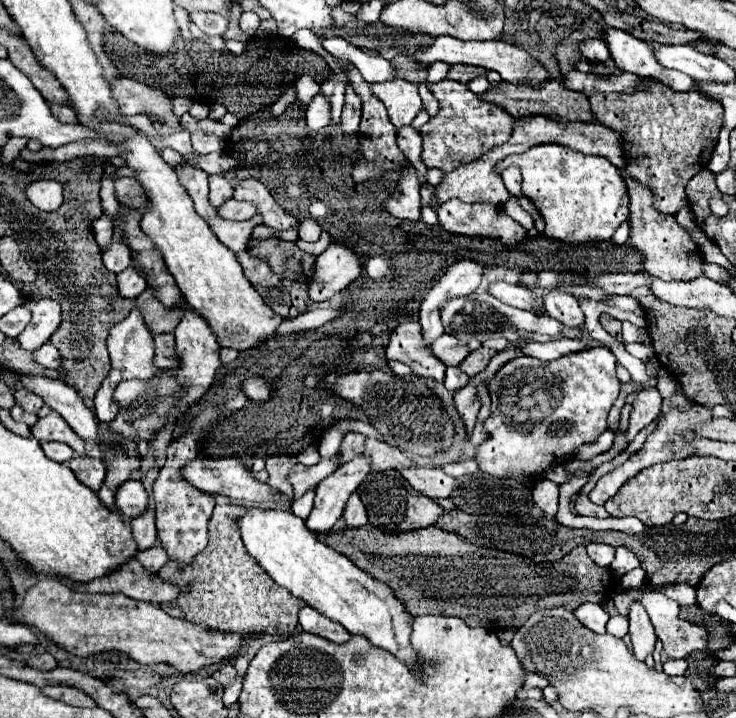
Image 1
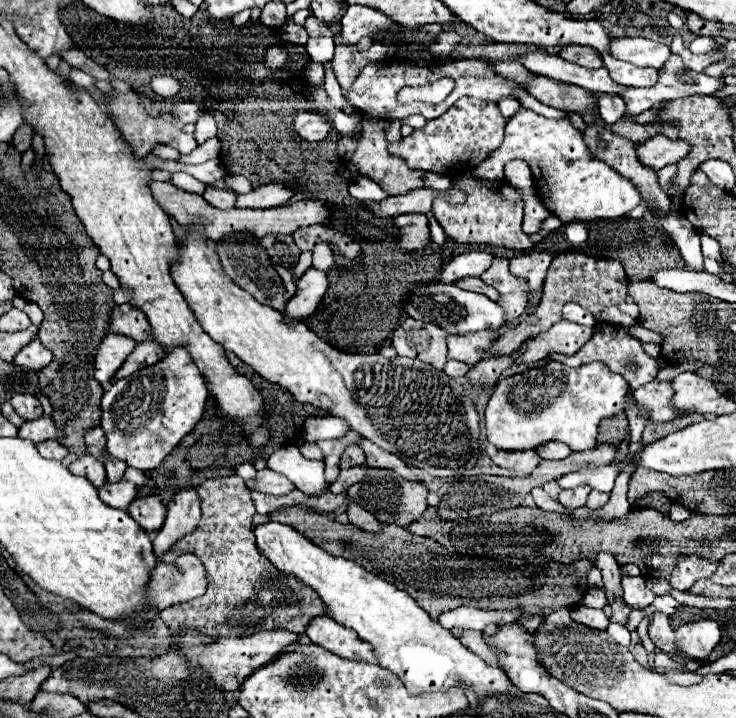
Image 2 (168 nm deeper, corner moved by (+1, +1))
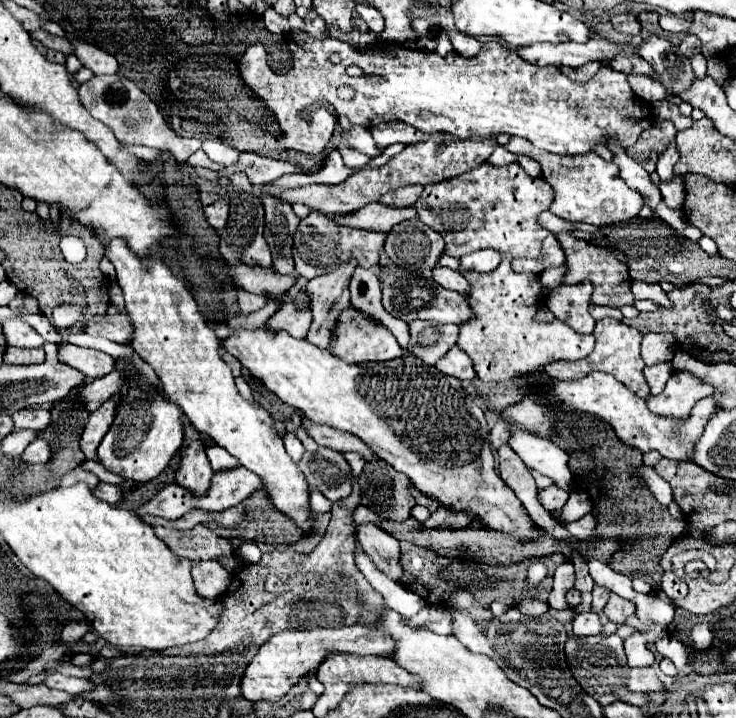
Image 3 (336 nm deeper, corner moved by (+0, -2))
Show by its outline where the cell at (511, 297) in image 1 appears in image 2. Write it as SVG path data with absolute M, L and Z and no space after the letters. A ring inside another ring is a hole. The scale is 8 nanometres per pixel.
M466 278L466 280L460 280L460 282L458 282L458 286L460 286L460 288L464 288L464 290L470 290L470 292L486 294L486 296L488 296L488 298L492 298L492 300L498 300L498 298L500 298L498 290L496 290L496 288L492 288L492 286L488 286L482 278Z

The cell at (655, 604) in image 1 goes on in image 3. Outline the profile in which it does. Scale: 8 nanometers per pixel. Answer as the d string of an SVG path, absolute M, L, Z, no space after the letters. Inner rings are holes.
M701 623L701 625L695 625L693 627L693 643L695 643L695 649L709 649L711 647L711 641L713 641L713 633L711 633L711 627Z

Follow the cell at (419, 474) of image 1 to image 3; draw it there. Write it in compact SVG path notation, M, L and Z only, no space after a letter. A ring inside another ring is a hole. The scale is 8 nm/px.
M301 425L301 427L307 431L307 435L309 435L315 443L319 443L319 445L323 445L323 447L331 447L331 449L341 451L341 453L359 451L367 461L377 459L375 453L371 453L371 449L369 449L367 445L363 445L361 439L355 437L355 435L351 435L351 433L343 433L343 431L333 429L333 427L329 427L329 425L311 425L311 427Z

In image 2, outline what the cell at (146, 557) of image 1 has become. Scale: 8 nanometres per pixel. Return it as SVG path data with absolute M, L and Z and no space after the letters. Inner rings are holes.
M194 488L178 490L178 496L170 500L164 526L154 536L154 542L152 542L154 554L156 556L166 554L180 538L196 530L200 518L202 518L202 510L200 510L200 500Z

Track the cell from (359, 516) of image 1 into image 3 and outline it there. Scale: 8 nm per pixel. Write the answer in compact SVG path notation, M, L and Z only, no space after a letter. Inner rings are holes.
M367 523L367 525L359 525L357 541L385 575L389 575L393 581L401 581L403 567L399 555L399 541L393 535L381 531L373 523Z

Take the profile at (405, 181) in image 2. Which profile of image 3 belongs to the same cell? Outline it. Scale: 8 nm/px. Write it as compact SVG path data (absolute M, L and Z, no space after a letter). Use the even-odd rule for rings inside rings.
M407 185L407 187L399 187L395 191L389 191L387 195L381 197L383 205L389 205L389 207L411 207L419 195L421 195L423 187L419 185Z

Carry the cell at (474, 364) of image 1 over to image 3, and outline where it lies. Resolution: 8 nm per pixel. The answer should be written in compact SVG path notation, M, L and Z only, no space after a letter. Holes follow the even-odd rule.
M559 233L557 239L565 249L565 255L567 255L565 265L569 267L569 273L565 275L563 283L573 285L573 283L581 283L585 279L591 279L591 283L595 285L591 301L595 305L623 307L623 305L633 305L635 303L635 299L631 295L631 277L629 277L627 265L623 261L619 261L609 249L603 249L603 247L597 247L593 243L583 241L583 239L577 239L571 233Z

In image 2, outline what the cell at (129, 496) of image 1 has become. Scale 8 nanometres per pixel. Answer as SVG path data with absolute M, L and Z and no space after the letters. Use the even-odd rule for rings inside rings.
M120 480L120 482L116 482L116 484L106 482L104 486L98 488L98 492L100 492L100 498L102 498L108 506L120 508L120 510L126 510L126 508L134 502L134 498L136 498L136 494L138 494L136 484L132 484L132 482L128 482L128 480Z

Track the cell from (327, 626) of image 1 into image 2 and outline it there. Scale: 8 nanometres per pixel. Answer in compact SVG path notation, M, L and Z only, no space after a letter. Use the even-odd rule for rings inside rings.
M316 616L310 620L310 624L306 626L306 636L318 644L328 648L330 652L342 656L342 658L350 658L350 660L362 660L362 662L378 662L370 644L358 640L358 636L354 636L354 632L350 632L350 628L338 624L336 620L328 618L328 616Z

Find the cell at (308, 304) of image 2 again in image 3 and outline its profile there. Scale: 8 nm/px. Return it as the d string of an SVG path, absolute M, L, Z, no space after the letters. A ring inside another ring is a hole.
M287 303L265 323L267 331L287 331L295 339L305 339L311 325L311 309L297 311L295 303Z

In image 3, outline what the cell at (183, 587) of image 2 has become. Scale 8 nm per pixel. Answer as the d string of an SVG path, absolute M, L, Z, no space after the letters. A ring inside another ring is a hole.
M195 561L191 573L195 587L199 589L199 595L207 599L223 595L233 579L233 575L217 561Z

